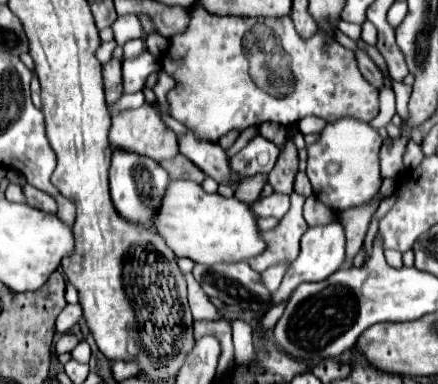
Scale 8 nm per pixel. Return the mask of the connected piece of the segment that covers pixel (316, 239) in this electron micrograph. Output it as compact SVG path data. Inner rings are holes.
M329 222L325 226L311 226L303 238L301 238L301 252L297 256L297 260L291 262L279 290L273 294L273 304L279 304L281 300L289 298L289 294L303 282L321 282L327 276L331 276L335 270L341 268L345 258L345 228L341 226L341 222Z

